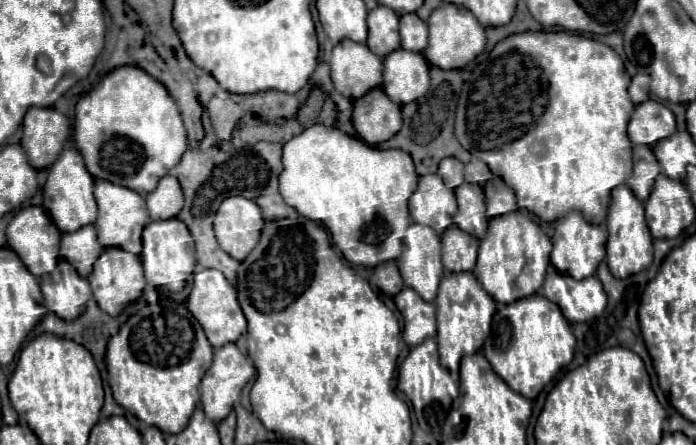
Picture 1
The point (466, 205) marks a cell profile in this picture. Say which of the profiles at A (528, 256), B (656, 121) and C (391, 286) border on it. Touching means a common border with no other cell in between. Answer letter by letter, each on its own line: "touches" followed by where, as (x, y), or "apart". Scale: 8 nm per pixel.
A: touches (486, 229)
B: apart
C: apart

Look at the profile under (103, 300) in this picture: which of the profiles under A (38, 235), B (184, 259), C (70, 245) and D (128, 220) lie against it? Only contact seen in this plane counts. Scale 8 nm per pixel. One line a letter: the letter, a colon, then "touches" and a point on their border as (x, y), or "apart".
A: apart
B: touches (143, 270)
C: touches (94, 262)
D: touches (123, 249)

